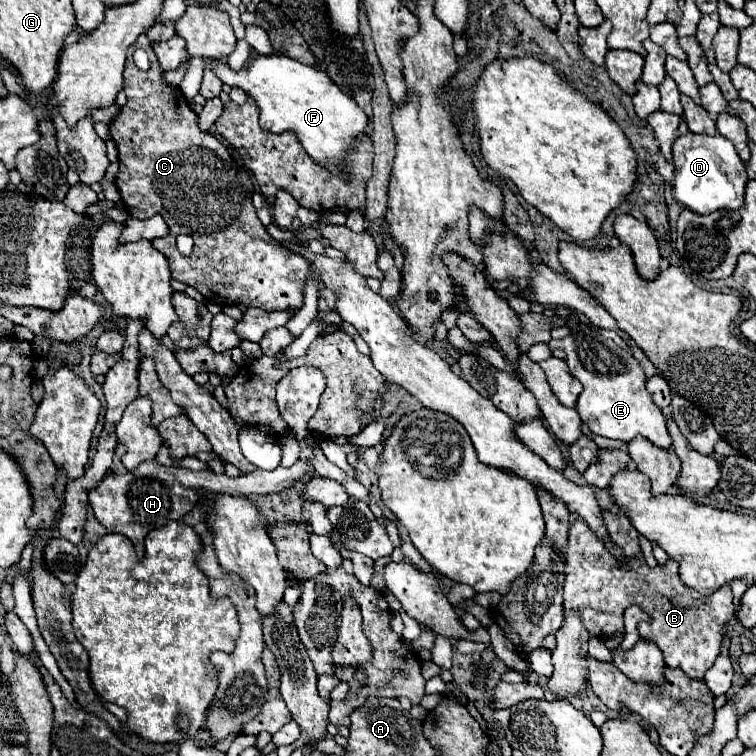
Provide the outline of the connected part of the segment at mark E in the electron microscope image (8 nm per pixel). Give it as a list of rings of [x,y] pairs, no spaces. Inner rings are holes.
[[[581,325],[577,331],[571,331],[559,341],[559,349],[567,353],[565,361],[569,371],[583,385],[583,393],[577,399],[577,411],[593,435],[623,443],[629,443],[641,435],[661,449],[671,449],[671,435],[667,433],[665,415],[653,403],[649,391],[645,389],[647,377],[639,361],[627,349],[621,349],[611,339],[601,337],[591,325]]]

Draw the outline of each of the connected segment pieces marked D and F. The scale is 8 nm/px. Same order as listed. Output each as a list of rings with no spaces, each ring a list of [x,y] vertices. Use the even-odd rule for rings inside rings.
[[[687,133],[675,139],[673,165],[675,165],[673,197],[683,207],[705,215],[719,209],[735,209],[743,205],[743,195],[747,185],[745,165],[739,159],[733,143],[729,139],[723,139],[723,135],[709,137],[709,135]]]
[[[257,55],[247,67],[239,71],[233,71],[229,63],[221,61],[215,61],[211,69],[225,85],[243,89],[255,101],[259,107],[261,127],[265,131],[277,135],[283,131],[293,131],[315,161],[341,175],[341,161],[355,145],[355,137],[365,133],[367,115],[351,97],[341,93],[323,71],[285,55]]]

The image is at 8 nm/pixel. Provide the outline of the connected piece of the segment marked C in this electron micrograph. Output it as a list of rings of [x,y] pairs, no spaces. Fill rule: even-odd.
[[[139,35],[133,49],[129,49],[123,73],[123,91],[127,95],[127,103],[119,117],[109,125],[109,135],[115,139],[119,149],[119,173],[115,183],[127,213],[137,219],[153,215],[161,215],[165,219],[169,235],[163,239],[153,239],[153,247],[167,257],[171,277],[195,287],[207,301],[217,305],[243,303],[265,311],[299,311],[303,307],[303,291],[311,275],[311,263],[301,255],[287,251],[279,241],[269,237],[251,203],[251,175],[239,163],[233,163],[229,149],[217,137],[199,131],[197,113],[191,111],[183,93],[177,87],[167,85],[161,75],[163,71],[157,63],[157,57],[153,55],[149,39]],[[139,47],[151,51],[149,71],[141,71],[133,63],[133,51]],[[179,233],[187,233],[195,241],[193,253],[189,257],[183,257],[175,247],[175,237]]]

